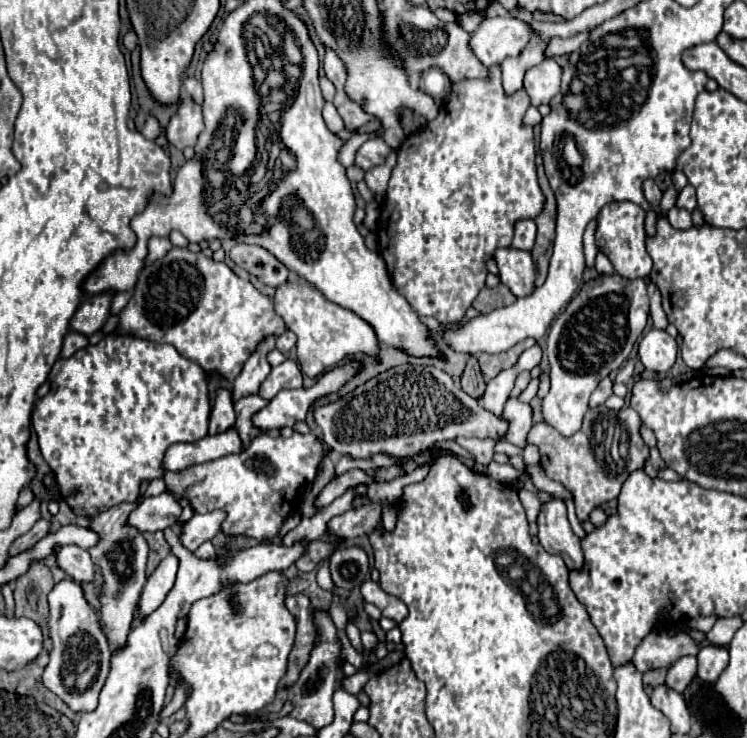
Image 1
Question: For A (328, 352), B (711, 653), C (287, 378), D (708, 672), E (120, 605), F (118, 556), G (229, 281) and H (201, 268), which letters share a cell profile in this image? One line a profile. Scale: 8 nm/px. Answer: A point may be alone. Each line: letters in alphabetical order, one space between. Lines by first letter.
A
B D
C
E F
G H

